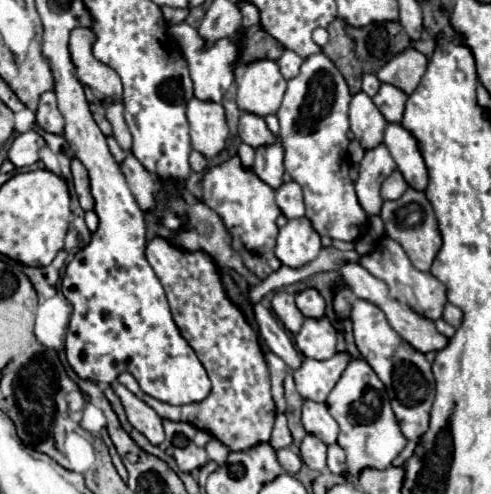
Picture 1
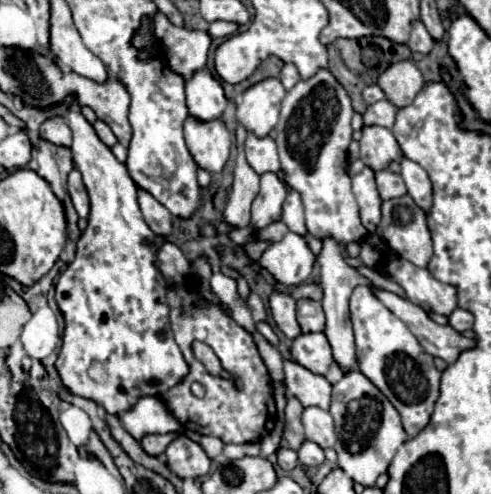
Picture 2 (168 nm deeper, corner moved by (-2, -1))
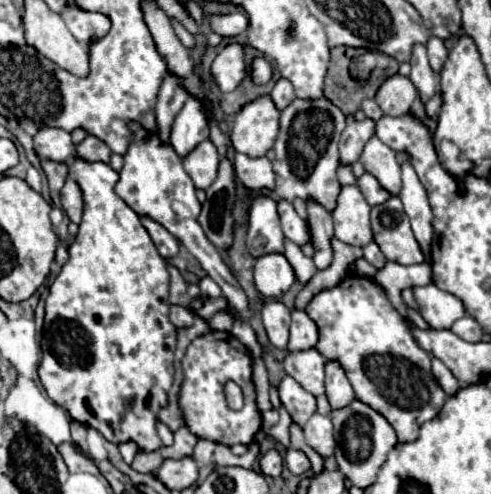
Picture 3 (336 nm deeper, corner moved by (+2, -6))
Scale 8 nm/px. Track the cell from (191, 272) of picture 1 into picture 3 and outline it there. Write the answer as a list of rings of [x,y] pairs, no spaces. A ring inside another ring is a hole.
[[[211,330],[203,336],[197,336],[189,344],[181,360],[181,368],[183,368],[183,384],[179,390],[179,408],[183,412],[185,426],[191,430],[191,434],[225,446],[251,444],[255,434],[261,430],[263,418],[261,412],[257,410],[257,392],[253,384],[253,358],[249,350],[239,340],[235,340],[233,334]],[[227,380],[237,382],[243,390],[245,406],[239,412],[231,410],[225,402],[223,384]]]

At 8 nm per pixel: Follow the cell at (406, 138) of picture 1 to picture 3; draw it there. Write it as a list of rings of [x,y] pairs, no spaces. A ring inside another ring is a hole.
[[[403,164],[401,172],[403,172],[403,188],[399,192],[399,198],[405,206],[405,214],[411,218],[413,234],[429,260],[429,246],[433,240],[433,228],[431,228],[433,214],[431,214],[431,206],[427,200],[427,192],[421,186],[411,164]]]

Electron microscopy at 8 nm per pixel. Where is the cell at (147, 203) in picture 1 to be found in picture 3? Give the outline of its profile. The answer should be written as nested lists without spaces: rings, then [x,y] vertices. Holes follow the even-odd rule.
[[[141,216],[141,224],[149,232],[153,244],[157,246],[157,250],[159,250],[159,254],[163,258],[171,258],[171,256],[175,256],[179,252],[177,238],[171,232],[167,232],[163,226],[159,226],[159,222],[155,222],[155,220],[147,218],[147,216]]]

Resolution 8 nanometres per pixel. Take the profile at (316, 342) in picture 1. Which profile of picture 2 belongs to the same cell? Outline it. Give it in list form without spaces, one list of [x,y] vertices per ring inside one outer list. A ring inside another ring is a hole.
[[[303,333],[297,339],[293,339],[291,345],[293,361],[303,365],[315,375],[325,375],[329,371],[329,365],[333,363],[331,347],[327,345],[325,333]]]

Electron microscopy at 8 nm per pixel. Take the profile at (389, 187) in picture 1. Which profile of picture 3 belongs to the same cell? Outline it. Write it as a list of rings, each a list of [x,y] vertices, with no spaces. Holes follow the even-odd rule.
[[[363,174],[359,180],[357,180],[357,186],[361,188],[365,200],[371,204],[371,206],[377,206],[377,204],[383,204],[391,198],[391,194],[387,194],[387,190],[383,190],[383,186],[379,186],[379,180],[371,174]]]

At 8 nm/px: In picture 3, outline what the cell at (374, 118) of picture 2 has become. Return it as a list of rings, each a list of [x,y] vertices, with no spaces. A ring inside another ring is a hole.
[[[365,118],[365,120],[349,120],[347,128],[343,130],[341,142],[339,142],[339,154],[341,154],[341,164],[353,164],[359,160],[361,150],[365,142],[375,134],[375,120]]]

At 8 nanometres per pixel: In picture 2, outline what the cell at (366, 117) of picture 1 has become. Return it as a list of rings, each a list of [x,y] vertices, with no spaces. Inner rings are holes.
[[[375,125],[363,129],[359,145],[361,145],[361,161],[373,171],[387,169],[391,161],[397,161],[401,157],[399,143],[395,141],[393,133],[385,127]]]

